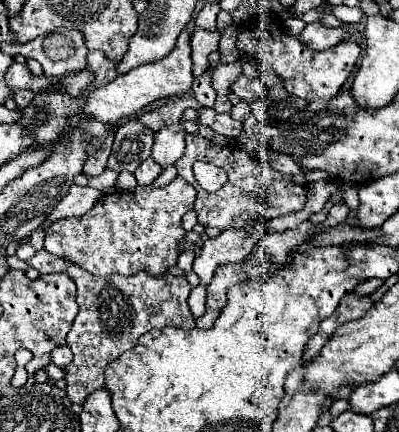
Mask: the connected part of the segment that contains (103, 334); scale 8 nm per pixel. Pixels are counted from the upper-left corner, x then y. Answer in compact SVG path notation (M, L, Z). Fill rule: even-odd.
M46 250L36 252L28 266L40 272L64 272L70 274L78 288L78 306L80 312L74 320L72 330L68 332L66 344L74 352L74 360L64 366L66 394L72 402L84 404L86 396L96 388L104 388L104 368L116 360L126 350L138 344L138 338L152 328L176 326L176 328L194 328L194 316L188 308L188 294L192 286L184 276L154 276L146 270L136 272L134 276L94 276L70 260L58 258ZM132 312L132 314L130 314Z

